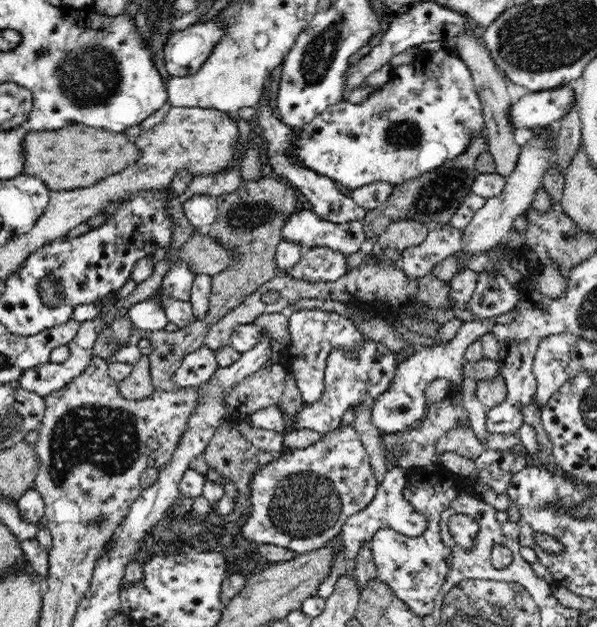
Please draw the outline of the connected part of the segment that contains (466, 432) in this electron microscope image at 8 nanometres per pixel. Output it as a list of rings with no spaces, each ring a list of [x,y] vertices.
[[[470,424],[454,426],[436,442],[437,455],[443,451],[452,451],[474,461],[485,449]]]

